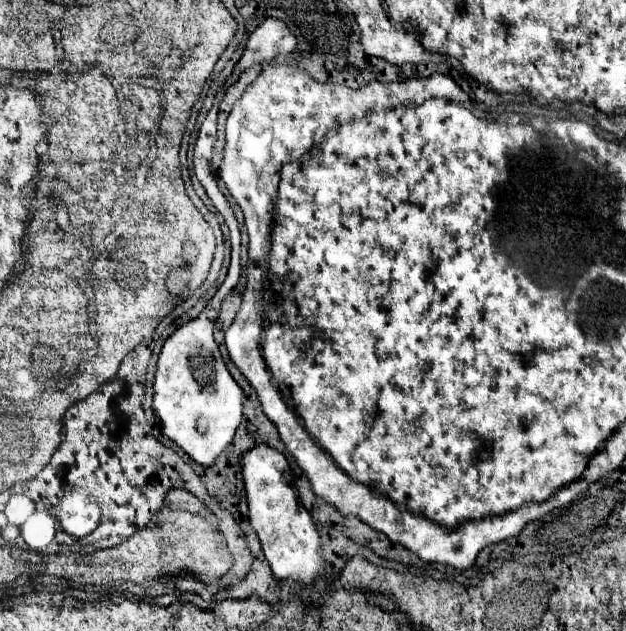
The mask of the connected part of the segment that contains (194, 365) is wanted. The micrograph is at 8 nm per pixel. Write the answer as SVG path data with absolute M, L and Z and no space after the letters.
M165 341L153 389L153 411L161 421L161 433L199 465L213 465L241 423L245 399L243 389L225 367L219 345L215 341Z

